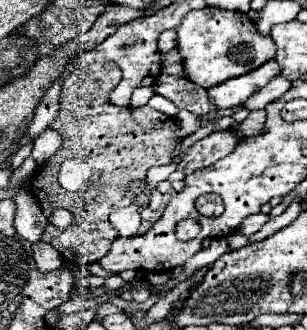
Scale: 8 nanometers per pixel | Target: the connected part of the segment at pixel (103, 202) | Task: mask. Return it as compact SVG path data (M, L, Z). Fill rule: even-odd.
M105 61L77 67L71 75L63 79L59 117L53 123L53 129L57 129L63 135L63 147L33 173L33 187L29 187L29 191L33 191L33 195L39 199L45 217L51 217L51 213L57 207L63 207L73 215L73 223L67 229L57 229L55 225L49 223L41 235L41 241L49 243L51 239L51 245L63 255L67 263L73 265L91 265L111 249L111 243L117 239L117 231L109 223L109 211L113 209L113 205L127 195L129 185L135 179L145 179L149 167L169 165L175 157L175 151L179 149L177 143L179 125L173 117L167 117L147 105L137 109L133 107L121 109L109 101L103 101L109 99L111 91L117 87L119 81L121 81L121 69Z

